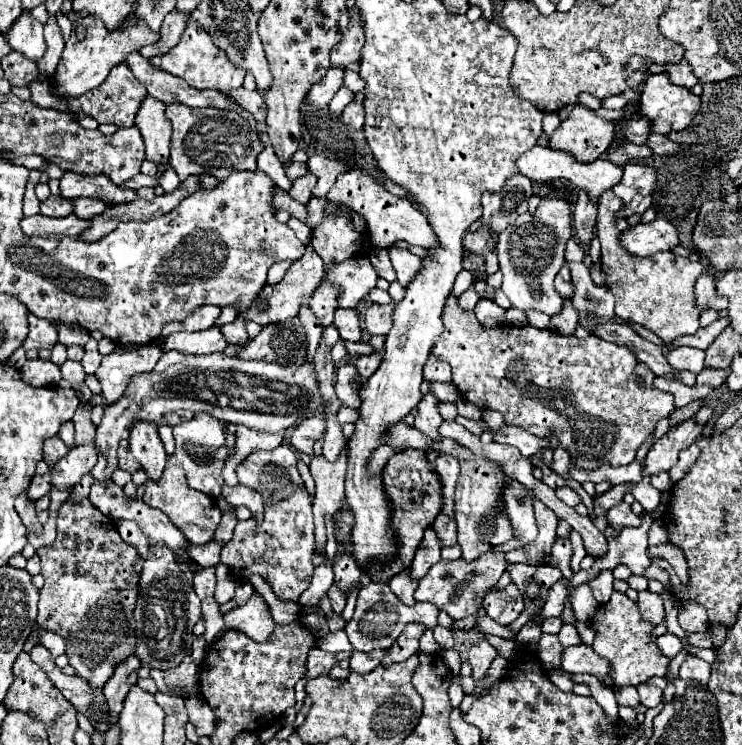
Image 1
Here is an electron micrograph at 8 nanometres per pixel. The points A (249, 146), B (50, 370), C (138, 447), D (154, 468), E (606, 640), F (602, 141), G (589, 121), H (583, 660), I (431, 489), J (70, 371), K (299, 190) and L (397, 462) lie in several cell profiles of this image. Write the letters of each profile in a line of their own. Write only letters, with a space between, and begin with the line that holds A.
A
B
C D
E
F G
H
I L
J
K

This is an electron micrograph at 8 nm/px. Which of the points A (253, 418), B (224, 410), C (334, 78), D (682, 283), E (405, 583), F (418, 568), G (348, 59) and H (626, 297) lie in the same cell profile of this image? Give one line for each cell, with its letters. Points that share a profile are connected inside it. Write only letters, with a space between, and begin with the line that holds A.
A B
C
D H
E
F
G

